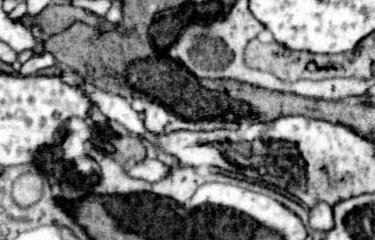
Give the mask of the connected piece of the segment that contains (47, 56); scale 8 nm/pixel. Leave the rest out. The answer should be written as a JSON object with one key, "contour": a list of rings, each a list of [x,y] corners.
{"contour":[[[44,52],[43,55],[33,55],[20,67],[19,75],[34,75],[37,74],[40,70],[54,66],[56,64],[57,61],[49,52]]]}

